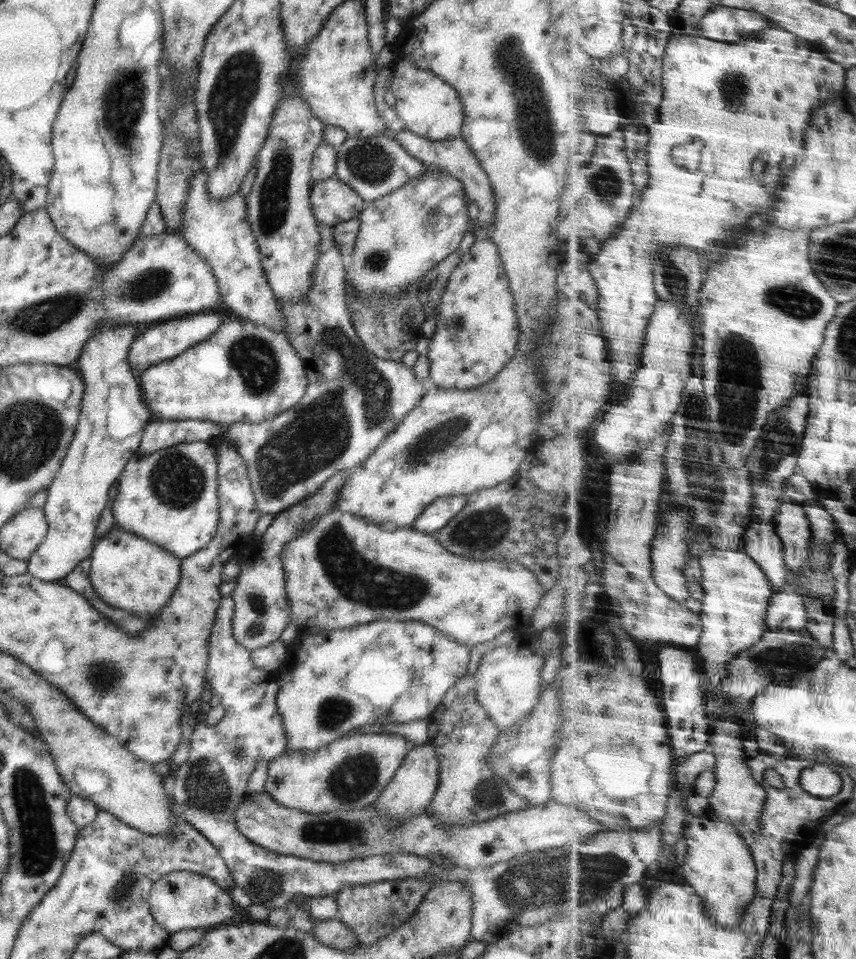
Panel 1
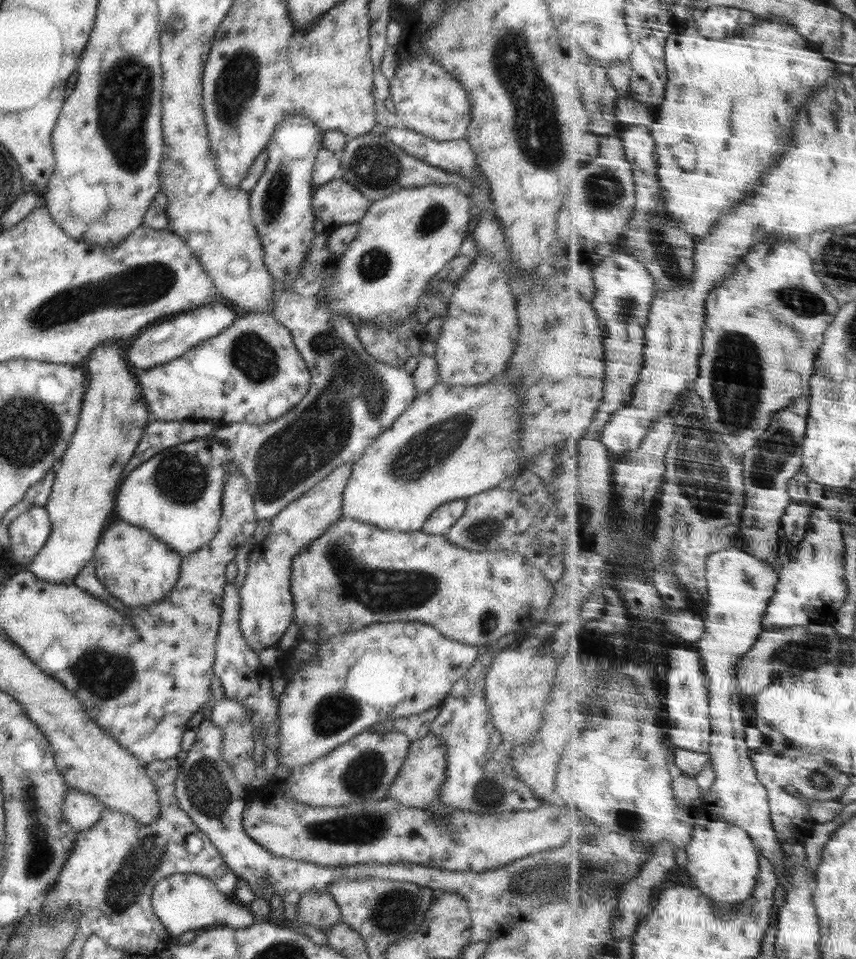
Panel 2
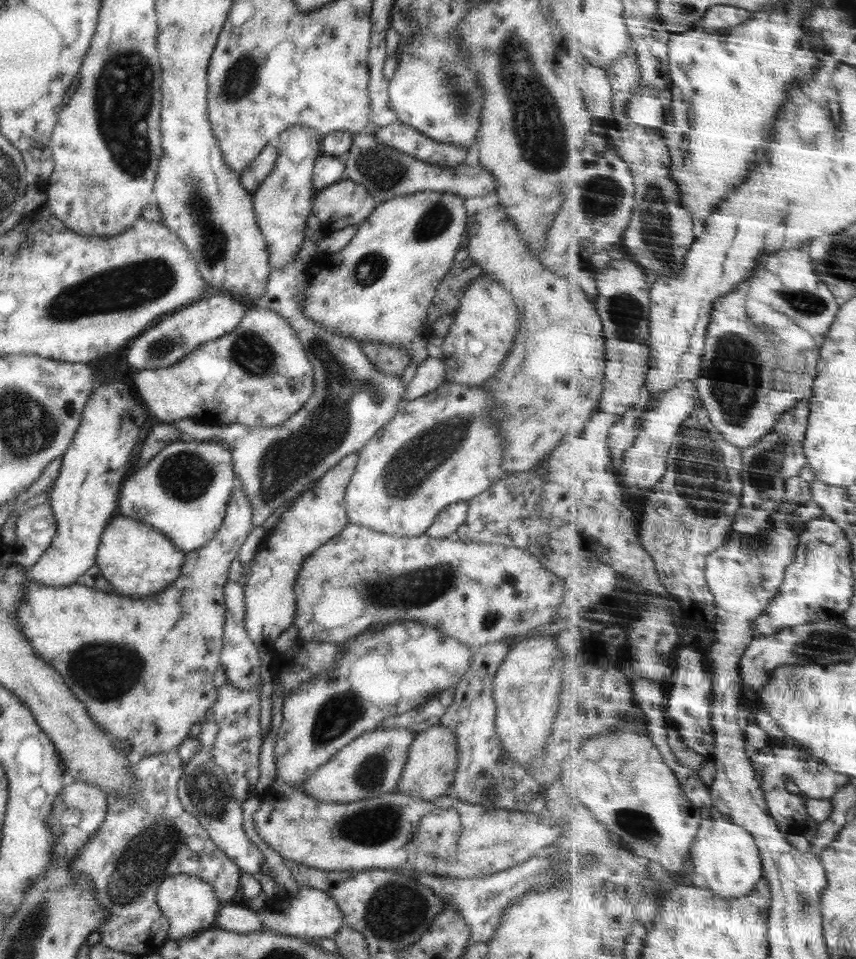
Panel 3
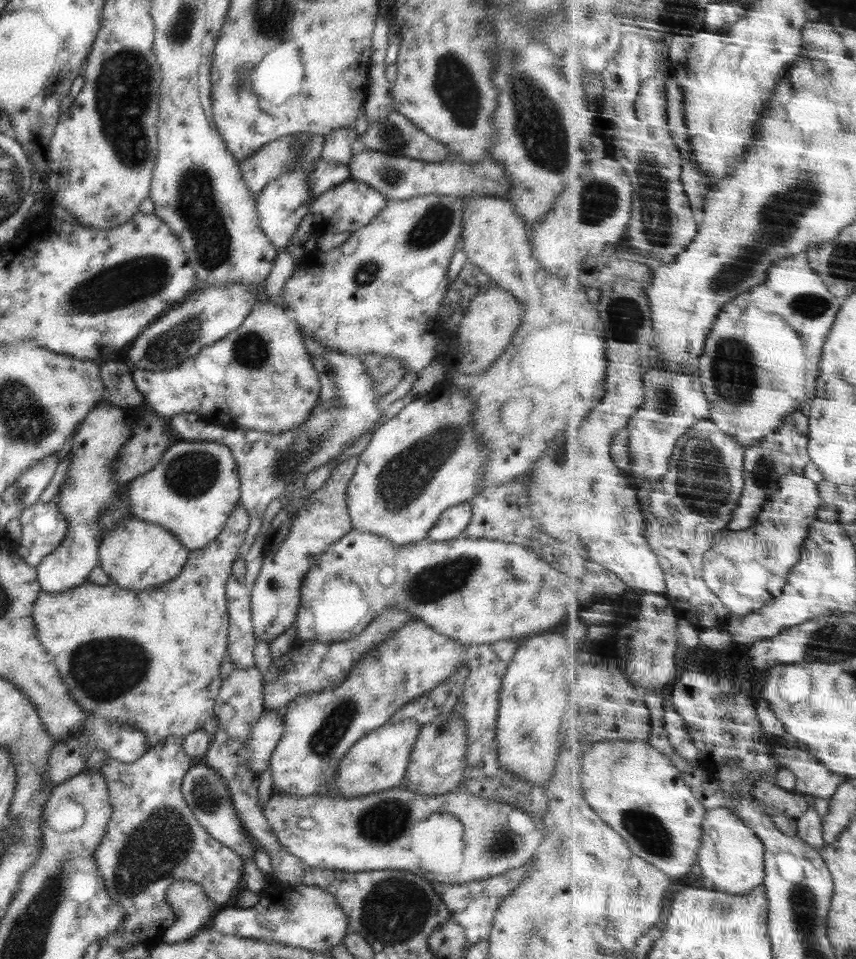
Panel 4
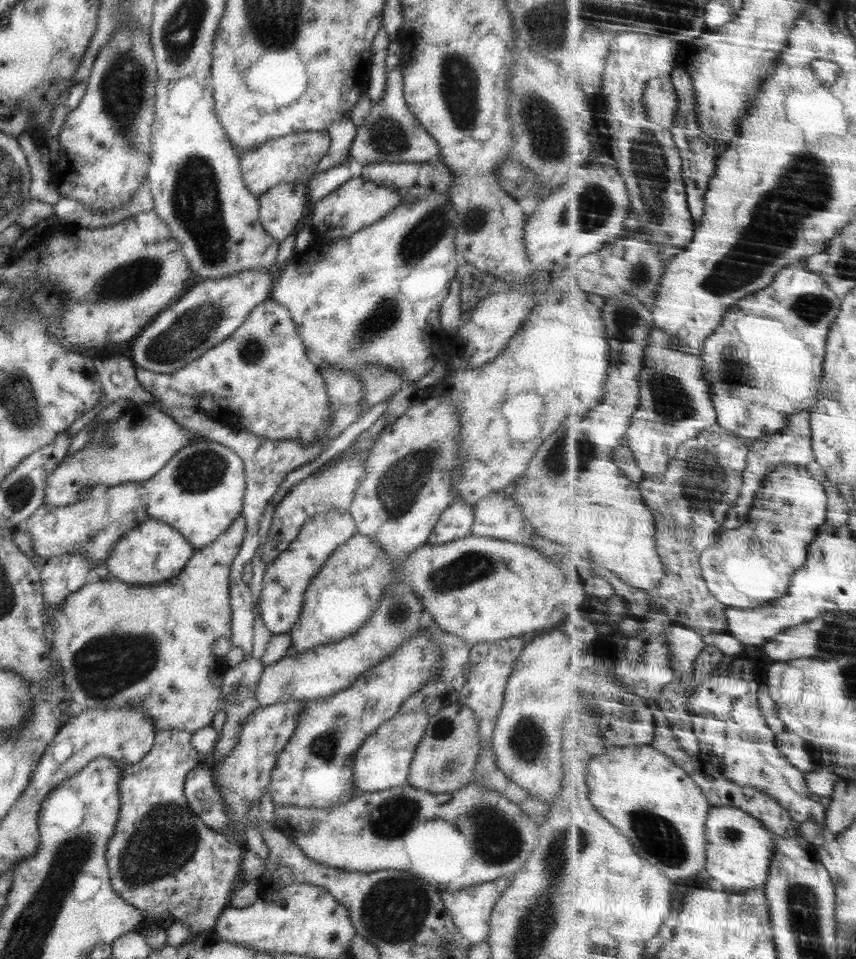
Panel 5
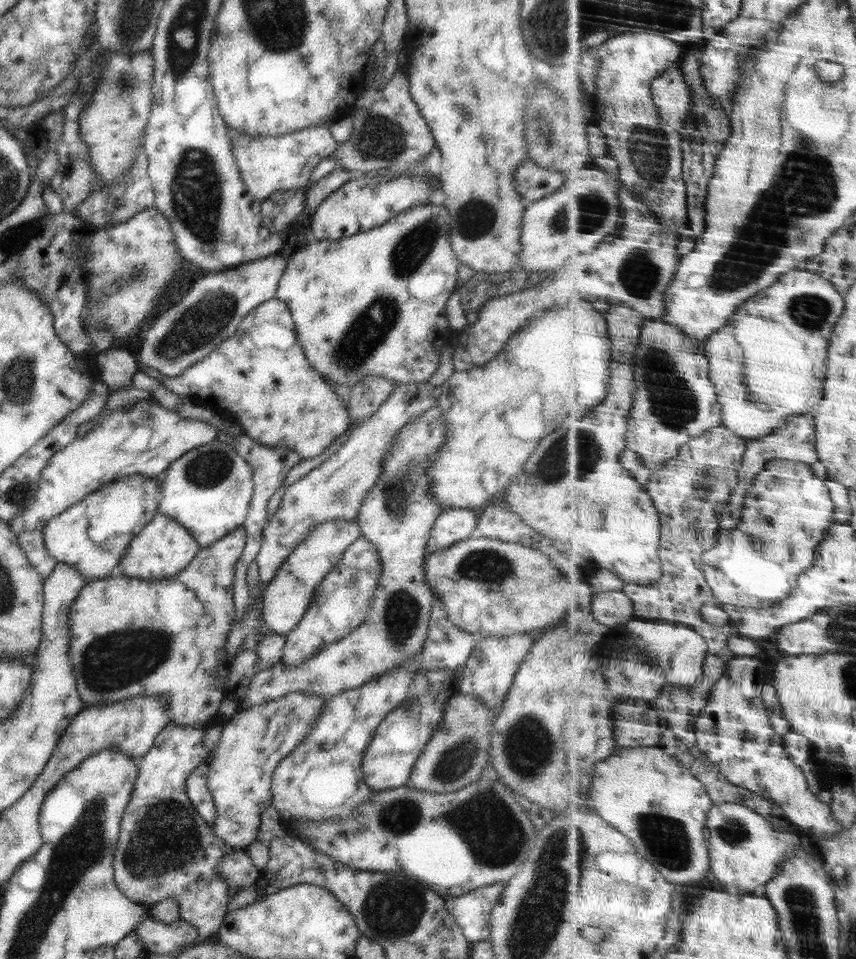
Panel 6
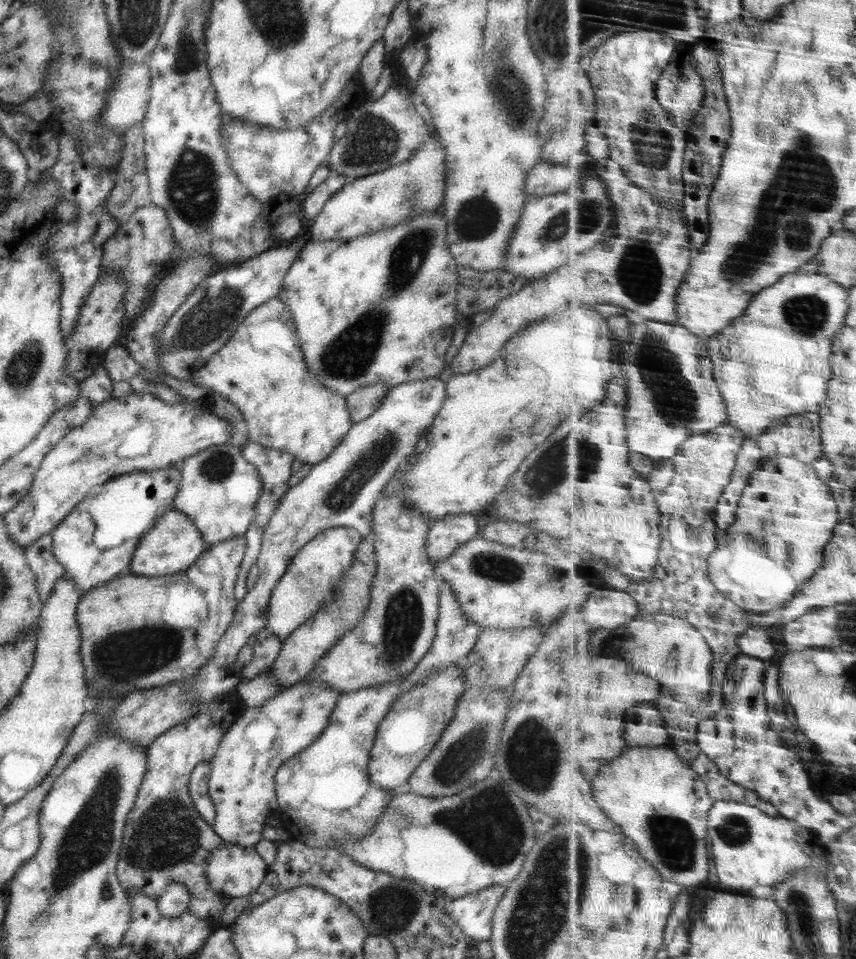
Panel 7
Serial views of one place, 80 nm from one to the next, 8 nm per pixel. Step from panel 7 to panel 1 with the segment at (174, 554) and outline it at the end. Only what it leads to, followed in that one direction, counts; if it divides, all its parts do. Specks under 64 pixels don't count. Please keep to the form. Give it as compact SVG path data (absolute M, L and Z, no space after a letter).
M117 526L98 537L89 559L89 577L95 593L110 606L139 617L159 614L180 582L181 559L160 545Z

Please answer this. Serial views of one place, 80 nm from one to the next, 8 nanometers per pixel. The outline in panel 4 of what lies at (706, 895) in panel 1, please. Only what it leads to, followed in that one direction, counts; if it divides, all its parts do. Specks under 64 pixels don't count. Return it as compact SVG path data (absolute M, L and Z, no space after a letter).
M727 806L710 809L705 820L705 838L700 850L703 878L711 878L715 888L734 895L744 895L765 884L767 877L765 842L744 822L741 814Z

